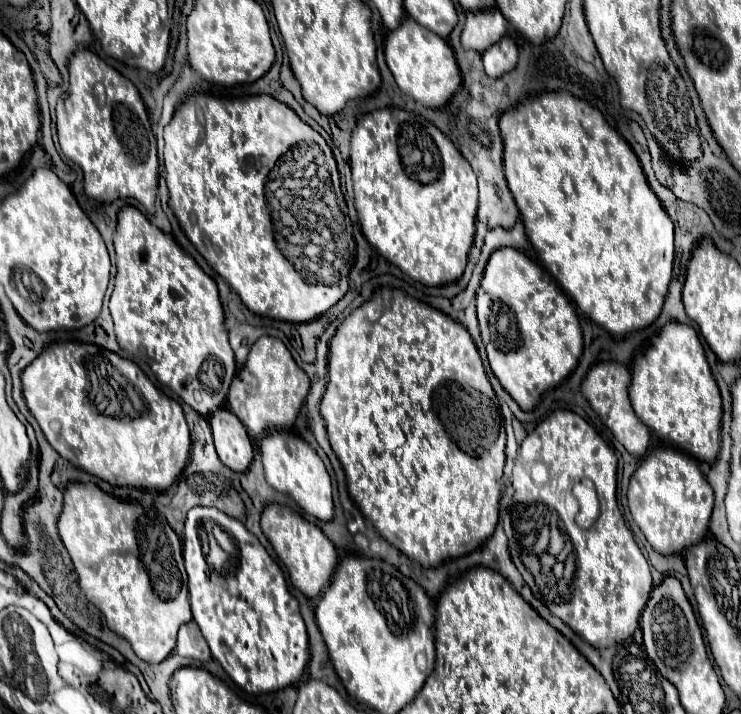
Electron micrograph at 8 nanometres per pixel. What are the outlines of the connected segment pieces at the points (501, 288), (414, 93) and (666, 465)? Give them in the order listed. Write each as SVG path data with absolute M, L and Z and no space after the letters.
M500 247L490 255L476 293L478 321L488 361L512 399L530 411L540 395L560 385L582 355L582 329L572 301L522 251Z
M408 15L402 19L398 29L388 33L384 43L384 55L400 91L426 107L436 109L446 105L450 95L454 95L454 91L458 91L462 83L460 69L448 41L438 37L434 31L428 31Z
M660 447L650 451L632 475L628 487L628 507L646 541L658 553L670 555L704 539L714 509L714 491L694 457L674 447Z

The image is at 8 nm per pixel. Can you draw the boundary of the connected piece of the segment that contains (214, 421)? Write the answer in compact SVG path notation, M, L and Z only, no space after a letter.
M220 407L210 417L214 445L220 461L232 471L246 471L252 463L252 443L240 419L226 407Z

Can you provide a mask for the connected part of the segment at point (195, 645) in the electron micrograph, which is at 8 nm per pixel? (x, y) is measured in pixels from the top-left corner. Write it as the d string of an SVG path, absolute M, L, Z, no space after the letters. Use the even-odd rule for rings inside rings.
M188 621L188 623L184 623L180 627L176 653L182 655L182 657L190 657L190 659L202 661L202 663L206 663L212 657L210 647L208 647L204 635L200 633L200 627L196 625L196 621Z

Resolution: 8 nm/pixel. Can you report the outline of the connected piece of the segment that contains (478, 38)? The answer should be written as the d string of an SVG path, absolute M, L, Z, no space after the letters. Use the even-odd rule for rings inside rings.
M496 7L476 9L466 13L466 25L460 41L464 49L474 49L482 53L502 35L506 35L506 19L502 17L502 13Z

